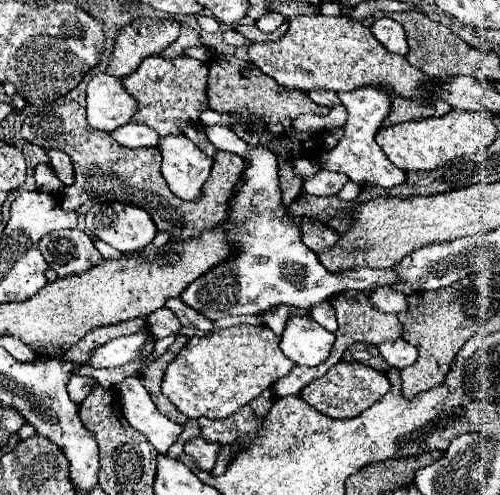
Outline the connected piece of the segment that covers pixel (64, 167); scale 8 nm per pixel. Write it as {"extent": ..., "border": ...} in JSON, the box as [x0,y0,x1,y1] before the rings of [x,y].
{"extent":[44,149,74,185],"border":[[[44,149],[46,155],[50,157],[50,165],[56,173],[56,177],[64,183],[64,185],[72,185],[74,183],[74,171],[72,171],[72,163],[70,157],[64,151],[58,149]]]}

